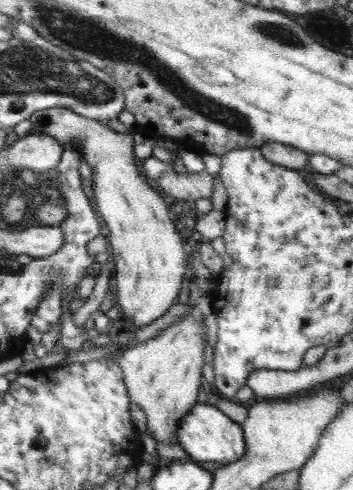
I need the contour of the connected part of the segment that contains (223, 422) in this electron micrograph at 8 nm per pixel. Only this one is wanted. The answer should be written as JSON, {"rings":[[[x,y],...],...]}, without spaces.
{"rings":[[[197,402],[192,410],[181,419],[176,438],[189,457],[199,462],[219,462],[226,466],[229,463],[235,463],[246,450],[241,424],[231,420],[217,406],[208,402]]]}

